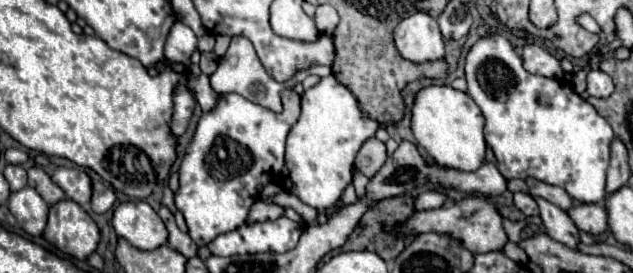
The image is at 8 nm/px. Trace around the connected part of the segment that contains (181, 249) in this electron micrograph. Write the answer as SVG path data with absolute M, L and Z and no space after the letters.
M160 207L158 215L164 219L164 225L168 229L168 247L170 249L176 249L178 253L182 253L184 257L196 257L198 255L198 247L196 243L190 239L188 233L182 233L176 223L174 223L174 215L166 209L166 207Z

